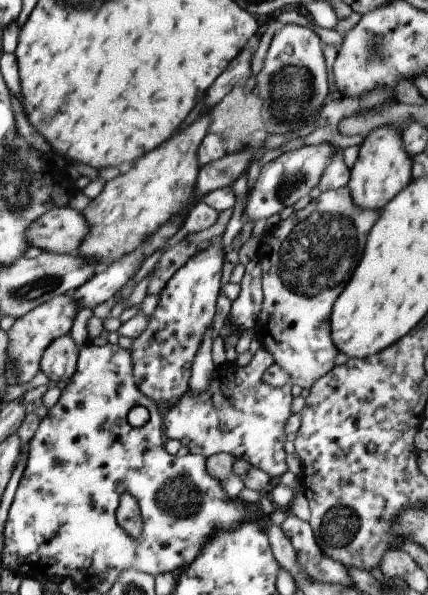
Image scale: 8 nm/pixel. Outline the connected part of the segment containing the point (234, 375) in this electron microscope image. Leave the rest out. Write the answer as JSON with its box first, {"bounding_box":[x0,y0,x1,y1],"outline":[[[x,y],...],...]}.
{"bounding_box":[162,346,292,481],"outline":[[[258,346],[252,356],[243,368],[223,360],[214,368],[212,377],[209,378],[209,386],[203,392],[199,392],[197,398],[187,391],[179,400],[171,402],[167,414],[163,416],[162,435],[166,439],[177,440],[189,449],[189,453],[201,454],[203,458],[217,453],[231,454],[236,460],[243,460],[252,466],[257,466],[269,476],[270,480],[276,481],[287,470],[284,452],[285,423],[291,416],[292,396],[289,384],[271,388],[263,382],[263,373],[273,364],[271,354]]]}

